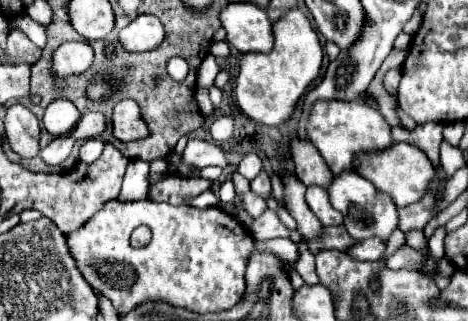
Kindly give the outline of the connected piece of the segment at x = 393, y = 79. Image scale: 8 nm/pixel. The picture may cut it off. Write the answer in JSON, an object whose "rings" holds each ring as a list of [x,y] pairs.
{"rings":[[[389,70],[383,78],[383,84],[385,84],[385,90],[391,92],[393,100],[395,100],[395,112],[399,112],[399,104],[397,104],[397,88],[399,88],[399,80],[401,80],[401,70]]]}

